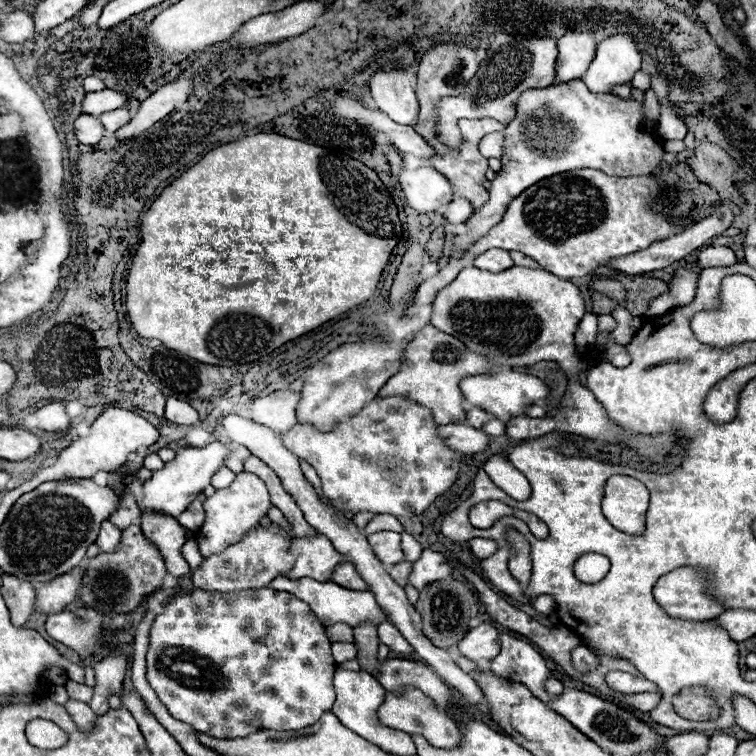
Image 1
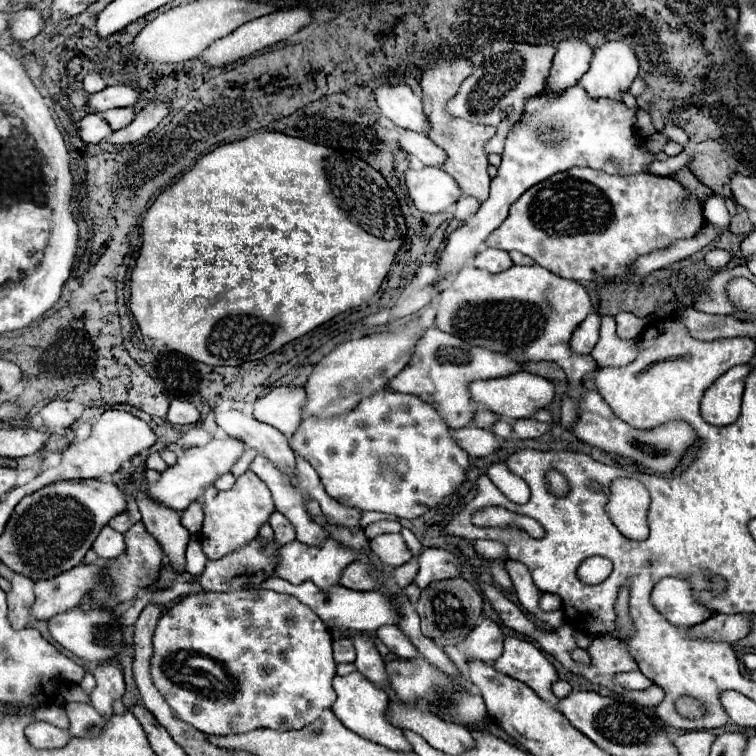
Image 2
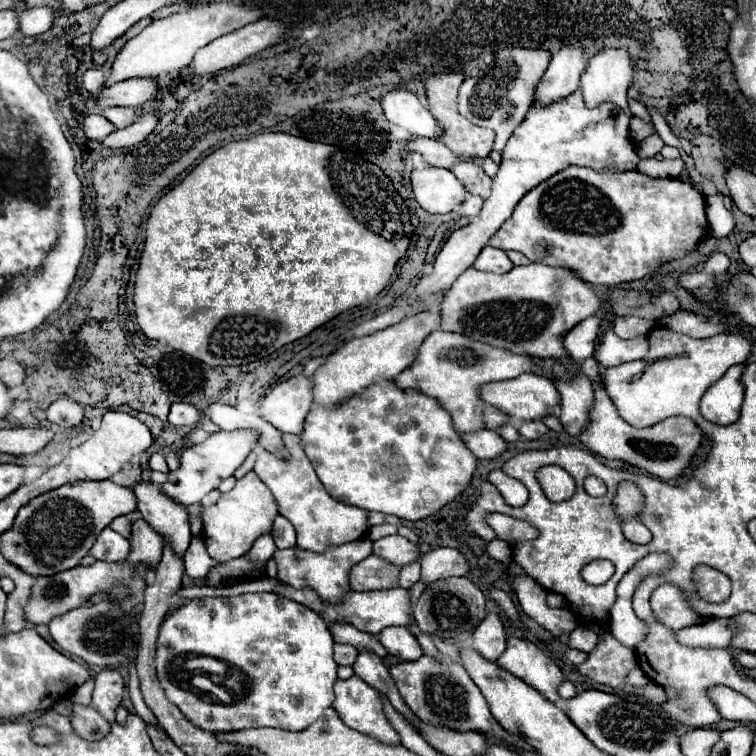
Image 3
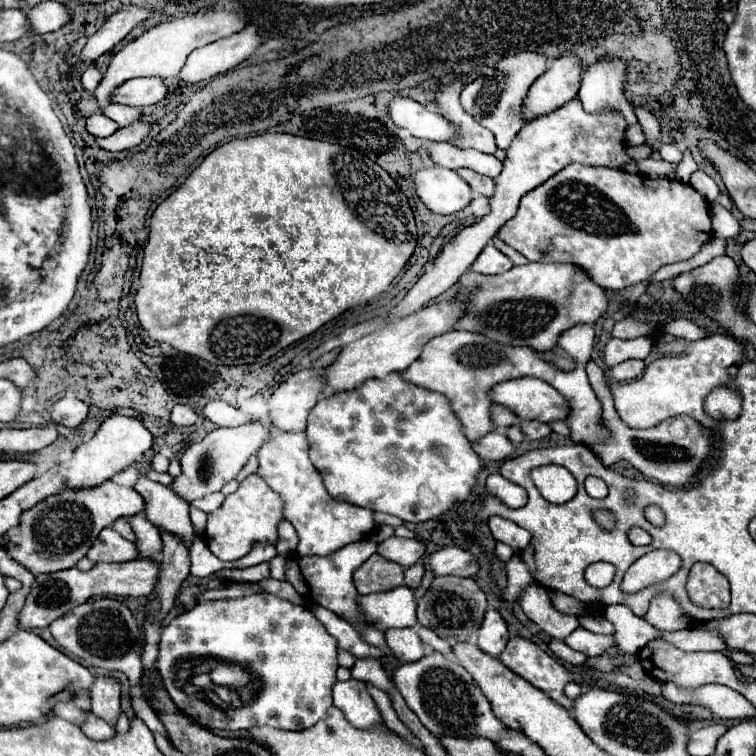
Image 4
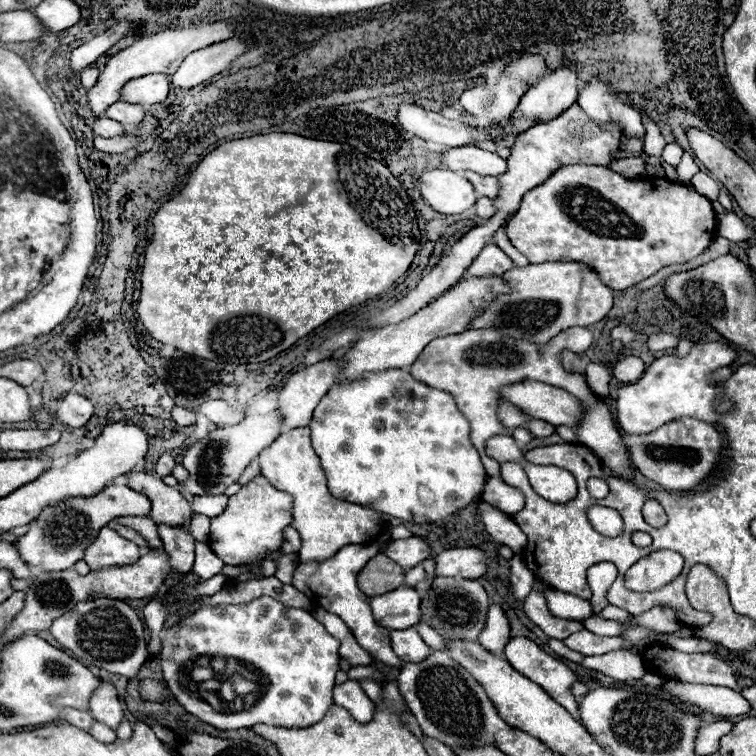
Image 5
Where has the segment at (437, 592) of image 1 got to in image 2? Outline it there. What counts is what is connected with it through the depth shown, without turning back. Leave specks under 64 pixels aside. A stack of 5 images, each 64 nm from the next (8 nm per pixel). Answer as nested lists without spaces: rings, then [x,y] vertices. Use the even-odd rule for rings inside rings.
[[[464,578],[432,582],[422,590],[420,600],[416,602],[416,612],[420,616],[422,632],[440,646],[462,642],[468,636],[468,632],[472,632],[472,628],[476,626],[476,620],[480,618],[482,610],[484,610],[484,600],[480,592]]]

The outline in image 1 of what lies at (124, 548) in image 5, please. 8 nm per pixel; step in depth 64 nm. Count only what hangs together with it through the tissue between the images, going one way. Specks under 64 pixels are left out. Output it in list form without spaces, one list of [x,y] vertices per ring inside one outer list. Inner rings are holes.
[[[106,520],[106,522],[102,524],[100,534],[98,534],[98,540],[96,540],[100,552],[104,552],[104,554],[116,552],[118,544],[120,544],[120,534],[122,534],[122,530],[118,530],[114,524],[110,524],[110,522]]]

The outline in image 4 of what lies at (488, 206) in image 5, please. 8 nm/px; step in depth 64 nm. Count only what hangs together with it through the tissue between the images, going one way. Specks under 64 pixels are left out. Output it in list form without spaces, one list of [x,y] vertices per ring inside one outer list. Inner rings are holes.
[[[474,196],[474,200],[470,202],[470,206],[468,206],[470,210],[472,210],[472,214],[474,216],[486,216],[488,214],[488,198],[480,198],[480,196]]]

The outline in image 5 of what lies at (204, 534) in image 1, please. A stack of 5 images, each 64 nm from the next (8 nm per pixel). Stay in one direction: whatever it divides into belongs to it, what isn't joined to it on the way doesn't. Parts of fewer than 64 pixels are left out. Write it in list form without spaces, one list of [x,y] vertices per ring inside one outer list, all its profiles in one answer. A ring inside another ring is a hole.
[[[264,476],[254,478],[242,490],[230,496],[228,508],[224,514],[210,520],[208,544],[214,554],[224,560],[224,564],[248,564],[262,560],[268,552],[280,550],[284,544],[284,528],[292,524],[294,498],[286,492],[274,488]]]

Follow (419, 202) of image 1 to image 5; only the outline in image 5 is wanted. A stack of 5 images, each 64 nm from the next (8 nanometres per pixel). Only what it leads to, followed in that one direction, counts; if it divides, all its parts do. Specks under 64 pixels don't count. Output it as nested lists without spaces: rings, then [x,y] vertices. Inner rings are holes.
[[[434,168],[420,176],[422,198],[442,214],[462,214],[478,200],[472,184],[458,172]]]

